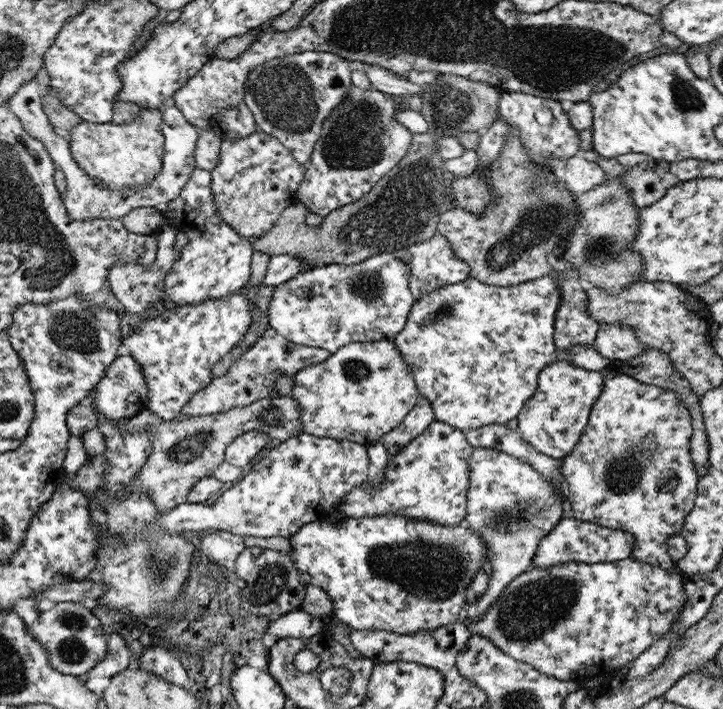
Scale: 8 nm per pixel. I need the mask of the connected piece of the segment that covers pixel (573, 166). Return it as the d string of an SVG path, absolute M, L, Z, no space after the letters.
M581 154L567 159L564 170L566 170L566 178L564 178L566 189L572 191L576 196L608 182L608 177L599 163L586 160Z

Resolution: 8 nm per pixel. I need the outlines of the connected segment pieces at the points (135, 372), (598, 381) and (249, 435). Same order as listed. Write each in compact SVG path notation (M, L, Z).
M123 352L114 359L114 362L106 369L102 380L95 387L96 403L94 408L102 419L114 422L121 418L130 418L136 413L144 411L147 408L146 381L139 362Z
M558 360L538 373L535 393L524 403L518 413L517 431L535 449L562 460L574 450L588 424L590 411L598 400L604 384L604 375L589 371L568 361Z
M250 431L237 436L227 447L224 461L242 468L268 444L271 438L262 431Z

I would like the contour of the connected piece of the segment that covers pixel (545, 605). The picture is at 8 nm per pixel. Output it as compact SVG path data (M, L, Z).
M632 556L628 559L614 562L566 562L552 568L539 566L538 568L531 568L528 572L514 578L502 591L502 594L492 604L487 613L483 614L479 620L462 620L462 622L471 630L472 635L482 635L489 638L490 642L493 642L504 654L532 666L535 670L548 677L553 677L560 681L576 681L597 676L609 678L618 668L623 667L627 662L634 662L638 655L641 655L648 646L660 640L666 633L671 631L671 626L677 621L686 598L684 576L685 574L682 571L664 570L659 565L640 562Z

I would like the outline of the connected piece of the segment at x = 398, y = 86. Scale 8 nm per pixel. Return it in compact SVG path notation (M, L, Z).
M376 65L367 67L366 71L363 71L367 74L373 88L387 95L396 94L396 96L404 97L406 94L422 94L425 90L424 85L419 87L413 85L405 76Z

